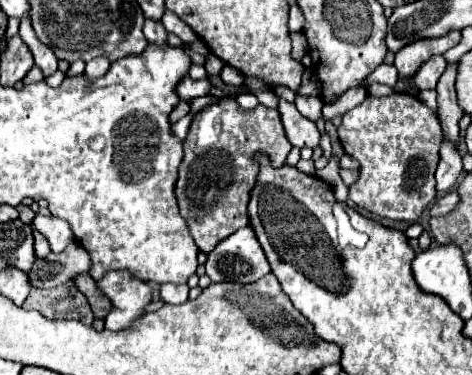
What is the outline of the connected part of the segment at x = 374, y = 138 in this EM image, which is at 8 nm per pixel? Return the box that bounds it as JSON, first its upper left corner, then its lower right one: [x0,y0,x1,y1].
[338,93,442,223]

